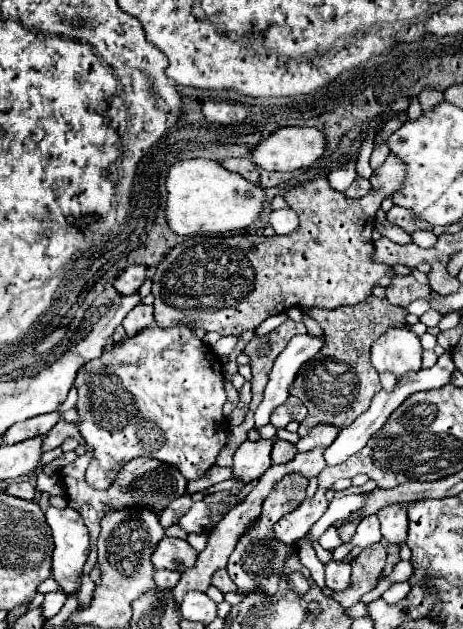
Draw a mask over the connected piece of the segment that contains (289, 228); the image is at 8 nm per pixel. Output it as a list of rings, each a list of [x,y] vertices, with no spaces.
[[[280,209],[280,211],[272,211],[270,215],[270,225],[274,227],[276,235],[288,235],[294,233],[300,227],[300,219],[292,209]]]

